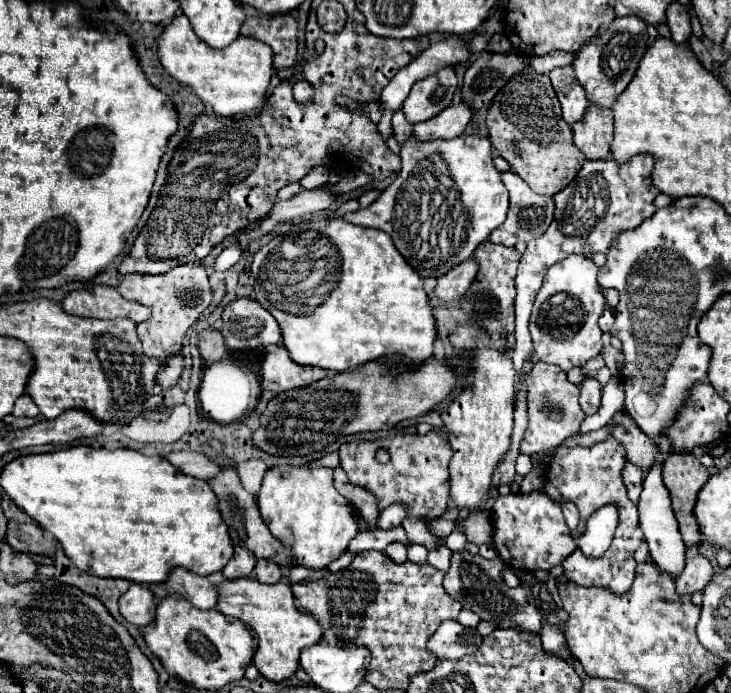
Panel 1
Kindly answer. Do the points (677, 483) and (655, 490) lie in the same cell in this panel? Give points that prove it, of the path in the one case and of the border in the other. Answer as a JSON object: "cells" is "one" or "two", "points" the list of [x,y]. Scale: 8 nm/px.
{"cells":"two","points":[[666,454],[662,469],[663,482],[669,489],[673,512],[679,523],[686,547]]}

